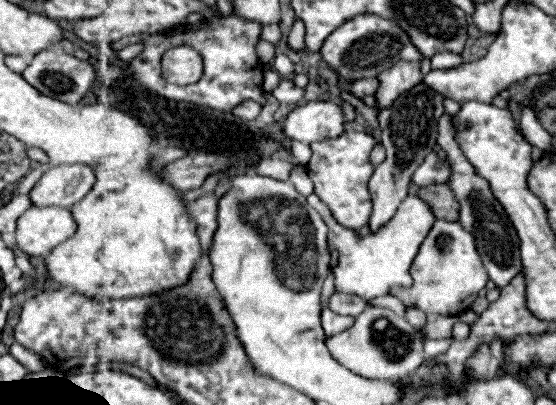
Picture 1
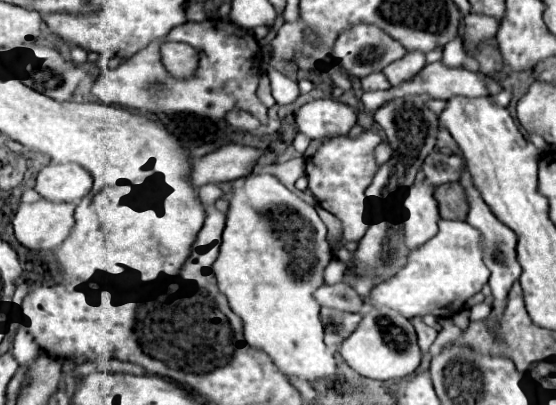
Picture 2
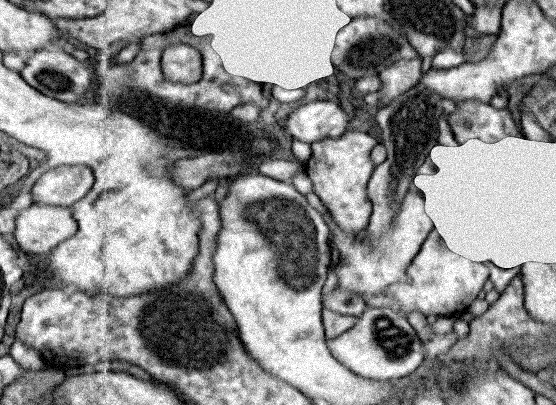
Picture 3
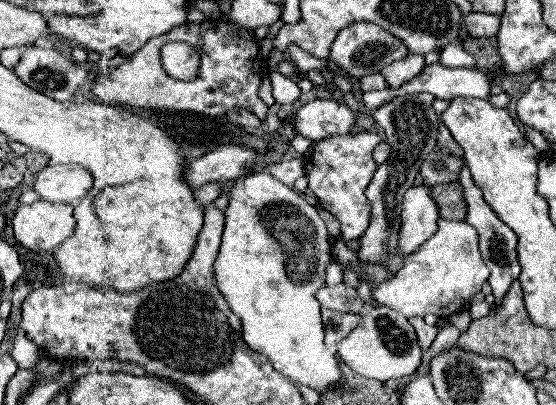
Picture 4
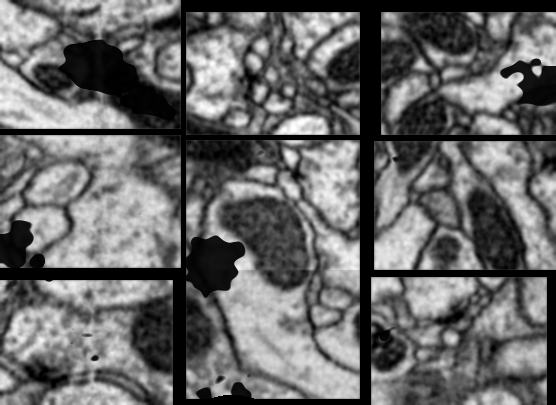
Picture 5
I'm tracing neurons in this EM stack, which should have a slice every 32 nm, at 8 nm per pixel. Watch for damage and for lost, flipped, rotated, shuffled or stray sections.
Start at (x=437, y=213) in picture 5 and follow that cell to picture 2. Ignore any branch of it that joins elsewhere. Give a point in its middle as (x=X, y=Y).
(x=454, y=206)

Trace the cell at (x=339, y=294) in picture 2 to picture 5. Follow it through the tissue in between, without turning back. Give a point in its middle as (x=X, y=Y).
(x=335, y=300)

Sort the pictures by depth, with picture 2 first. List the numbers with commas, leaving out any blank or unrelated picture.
2, 4, 3, 1, 5

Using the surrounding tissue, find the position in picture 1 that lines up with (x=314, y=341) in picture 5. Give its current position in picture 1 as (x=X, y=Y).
(x=325, y=347)

